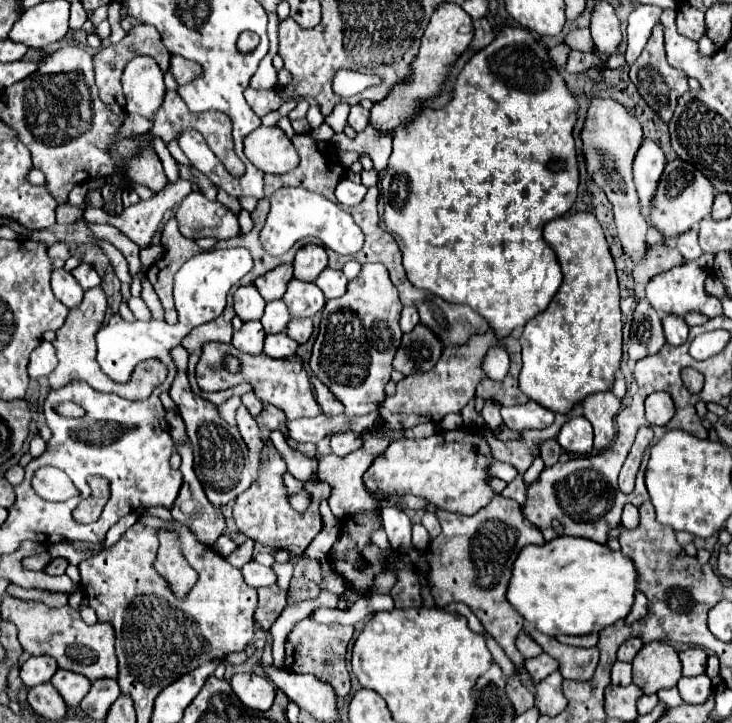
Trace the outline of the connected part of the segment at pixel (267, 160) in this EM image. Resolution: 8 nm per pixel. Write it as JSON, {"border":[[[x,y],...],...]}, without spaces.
{"border":[[[261,125],[243,141],[245,155],[263,173],[287,173],[299,165],[291,139],[277,127]]]}

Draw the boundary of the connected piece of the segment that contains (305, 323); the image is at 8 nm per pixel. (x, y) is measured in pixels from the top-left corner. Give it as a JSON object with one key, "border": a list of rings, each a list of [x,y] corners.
{"border":[[[291,319],[287,325],[287,335],[301,345],[309,341],[311,333],[313,333],[313,321],[311,319]]]}

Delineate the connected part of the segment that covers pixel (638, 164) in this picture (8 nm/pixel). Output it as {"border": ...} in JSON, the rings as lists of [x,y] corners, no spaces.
{"border":[[[645,139],[633,163],[635,187],[639,193],[639,201],[645,209],[651,209],[653,193],[657,191],[657,181],[661,179],[663,169],[665,169],[665,155],[661,147],[655,141]]]}

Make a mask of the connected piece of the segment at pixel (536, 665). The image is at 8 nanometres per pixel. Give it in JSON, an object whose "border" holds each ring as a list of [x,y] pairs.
{"border":[[[541,653],[539,657],[527,659],[523,665],[525,665],[525,669],[529,671],[529,675],[531,675],[531,679],[533,679],[535,683],[543,681],[547,675],[551,675],[553,671],[559,669],[559,663],[557,663],[553,657],[549,657],[547,653]]]}

